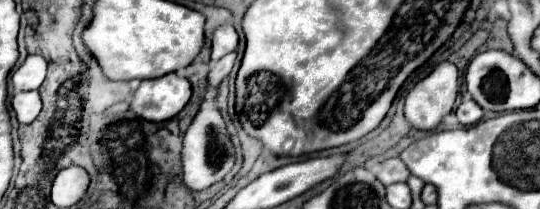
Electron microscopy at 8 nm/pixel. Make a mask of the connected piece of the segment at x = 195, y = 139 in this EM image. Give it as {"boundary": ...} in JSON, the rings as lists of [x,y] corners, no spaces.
{"boundary":[[[231,52],[229,56],[223,56],[217,64],[211,66],[211,72],[207,76],[207,90],[201,102],[199,112],[195,114],[191,126],[185,132],[183,138],[183,152],[181,152],[181,164],[183,164],[183,182],[191,192],[201,192],[217,182],[221,182],[233,168],[235,164],[235,146],[231,142],[231,136],[227,132],[225,120],[219,112],[217,106],[217,92],[219,92],[219,84],[225,76],[229,76],[233,62],[235,62],[235,52]]]}

